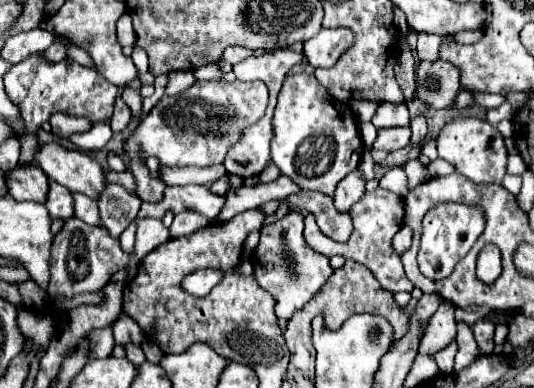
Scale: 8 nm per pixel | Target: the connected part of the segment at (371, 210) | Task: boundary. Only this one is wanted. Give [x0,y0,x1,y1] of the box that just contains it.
[304,188,414,292]

